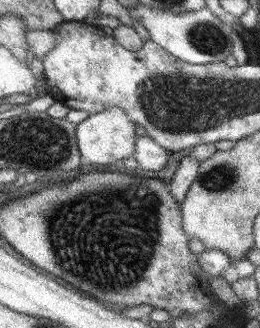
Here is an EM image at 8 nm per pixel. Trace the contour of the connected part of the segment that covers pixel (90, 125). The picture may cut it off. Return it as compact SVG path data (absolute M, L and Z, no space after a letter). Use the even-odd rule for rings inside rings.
M109 107L106 111L89 114L77 125L78 147L81 149L83 161L90 161L92 165L108 165L133 155L137 137L134 129L134 123L130 122L130 119L127 119L123 111L117 107Z

